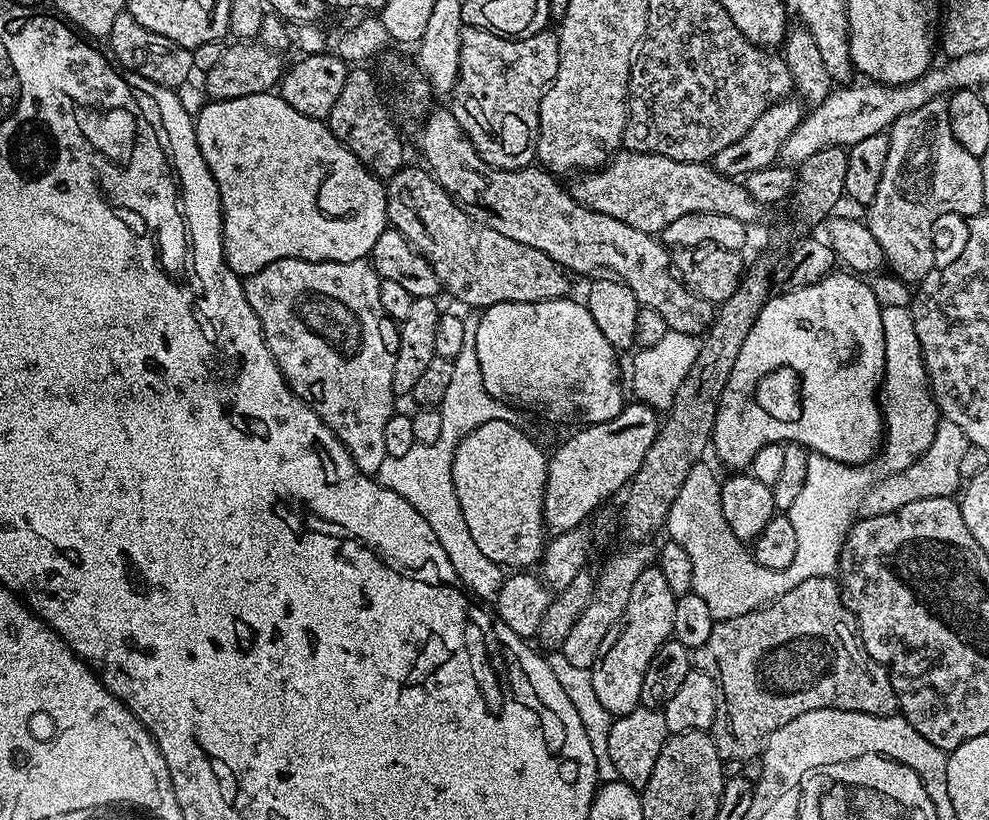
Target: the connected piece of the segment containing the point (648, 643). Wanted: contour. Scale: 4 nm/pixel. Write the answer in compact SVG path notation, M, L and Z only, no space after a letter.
M659 566L644 568L642 574L638 574L638 582L634 582L634 590L630 590L626 610L622 610L610 634L602 638L598 658L590 669L598 702L610 710L612 717L620 716L620 710L629 712L641 707L639 694L643 675L659 648L672 636L675 605L676 595L670 590Z

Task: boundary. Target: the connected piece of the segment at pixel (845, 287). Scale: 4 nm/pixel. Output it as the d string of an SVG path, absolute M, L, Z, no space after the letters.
M834 270L828 276L823 276L818 282L801 288L789 287L785 296L774 294L762 306L762 314L750 326L750 334L746 334L746 342L742 342L742 350L738 350L738 358L734 361L734 370L730 370L730 378L720 395L716 421L712 431L711 447L716 448L716 456L725 464L728 470L744 470L751 465L754 454L762 450L767 444L784 444L791 442L800 444L809 453L825 456L843 464L867 465L872 455L879 453L882 448L884 434L884 418L880 414L880 401L878 389L880 381L884 378L884 359L886 358L886 342L882 334L882 314L880 309L882 301L876 297L876 292L867 284L867 279L853 274L848 270Z

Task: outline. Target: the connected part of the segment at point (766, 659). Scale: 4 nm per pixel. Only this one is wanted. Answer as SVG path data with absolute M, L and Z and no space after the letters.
M832 576L806 578L806 582L798 582L794 590L786 590L786 594L768 601L762 608L738 614L738 618L715 621L710 638L706 638L704 645L698 649L698 656L699 667L710 674L722 701L722 710L717 711L710 729L721 760L742 759L748 762L751 756L759 757L771 732L810 710L837 708L876 716L894 716L900 707L887 670L870 658L865 650L860 629L856 627L856 616Z

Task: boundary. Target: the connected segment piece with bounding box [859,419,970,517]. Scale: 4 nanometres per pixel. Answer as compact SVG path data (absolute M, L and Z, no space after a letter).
M941 419L936 426L934 442L930 442L921 451L916 461L903 472L885 475L885 480L877 479L860 499L859 515L861 517L890 514L902 510L910 502L918 502L922 498L938 498L939 496L955 497L961 491L962 481L958 474L962 457L970 447L966 434L962 429L954 426L954 422Z

